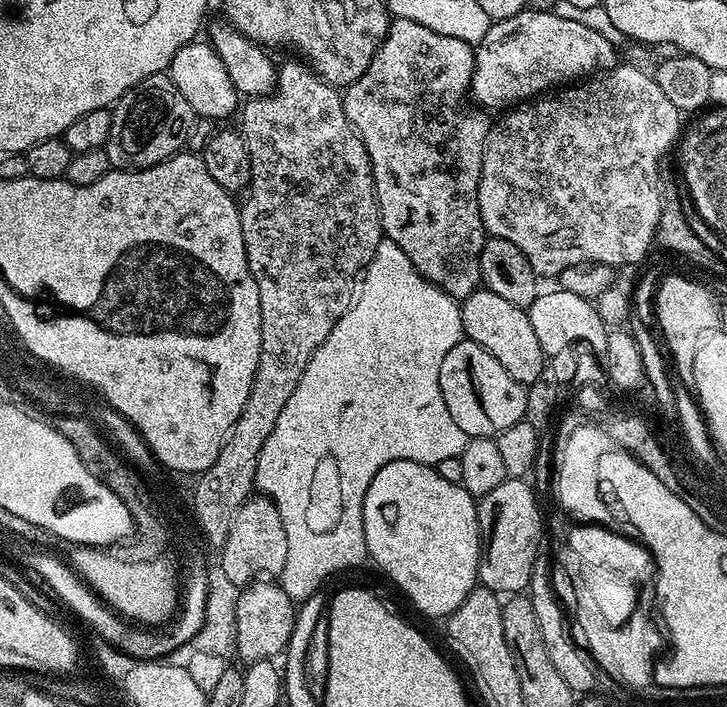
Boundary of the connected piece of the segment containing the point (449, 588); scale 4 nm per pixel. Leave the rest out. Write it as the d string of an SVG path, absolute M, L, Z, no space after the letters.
M405 460L390 462L386 466L382 466L382 470L378 470L378 474L374 474L374 482L370 482L370 490L366 490L366 498L362 506L362 522L371 563L376 563L408 595L409 602L424 616L448 617L451 612L458 610L458 606L462 606L462 602L466 602L466 598L472 593L473 588L477 587L476 571L480 565L480 527L476 517L476 505L477 501L461 484L446 482L446 478L442 478L442 474L438 474L435 467Z

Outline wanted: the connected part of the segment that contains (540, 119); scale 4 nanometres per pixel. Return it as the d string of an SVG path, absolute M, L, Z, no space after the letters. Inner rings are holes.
M621 63L615 68L610 68L606 72L593 75L591 78L585 79L583 82L577 83L575 86L568 86L559 94L548 94L543 98L533 99L531 102L525 102L519 106L513 107L511 110L505 111L500 121L493 123L488 130L488 145L484 147L484 161L482 162L482 174L480 175L480 185L478 186L478 210L482 214L482 222L484 230L488 236L497 236L498 238L506 238L506 242L514 242L514 246L518 246L518 250L522 250L522 254L526 254L526 258L530 262L530 266L536 271L537 277L552 276L559 278L562 270L566 270L566 266L578 266L583 264L611 264L613 266L636 266L636 263L643 261L645 257L652 252L654 241L656 238L656 227L658 226L658 218L662 214L662 179L660 180L660 159L667 154L672 148L672 143L677 143L678 137L681 135L680 120L682 113L676 109L674 102L670 102L670 98L666 98L666 94L662 94L662 86L658 86L655 75L651 71L643 72L640 68L631 68L630 65Z

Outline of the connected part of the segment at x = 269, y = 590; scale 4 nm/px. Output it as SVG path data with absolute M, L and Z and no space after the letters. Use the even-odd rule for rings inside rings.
M268 578L252 581L241 591L238 598L234 652L237 652L244 662L279 657L287 649L288 639L294 630L296 609L297 605L279 583Z

